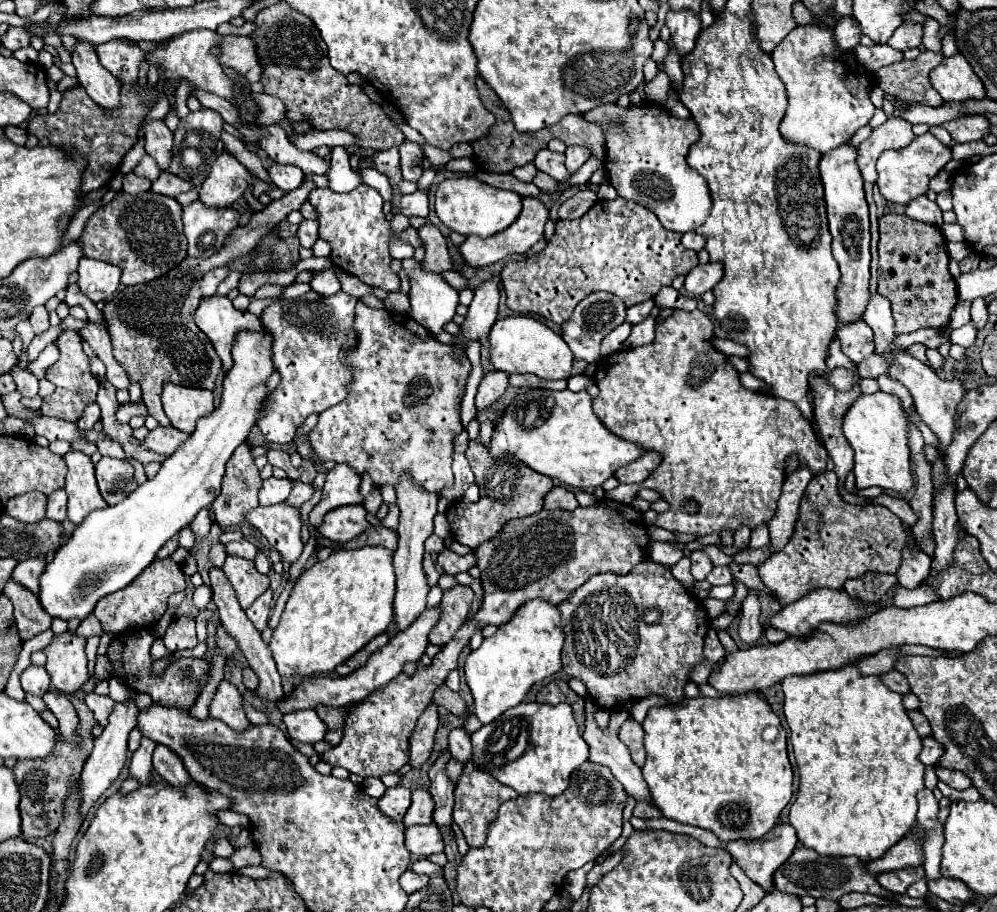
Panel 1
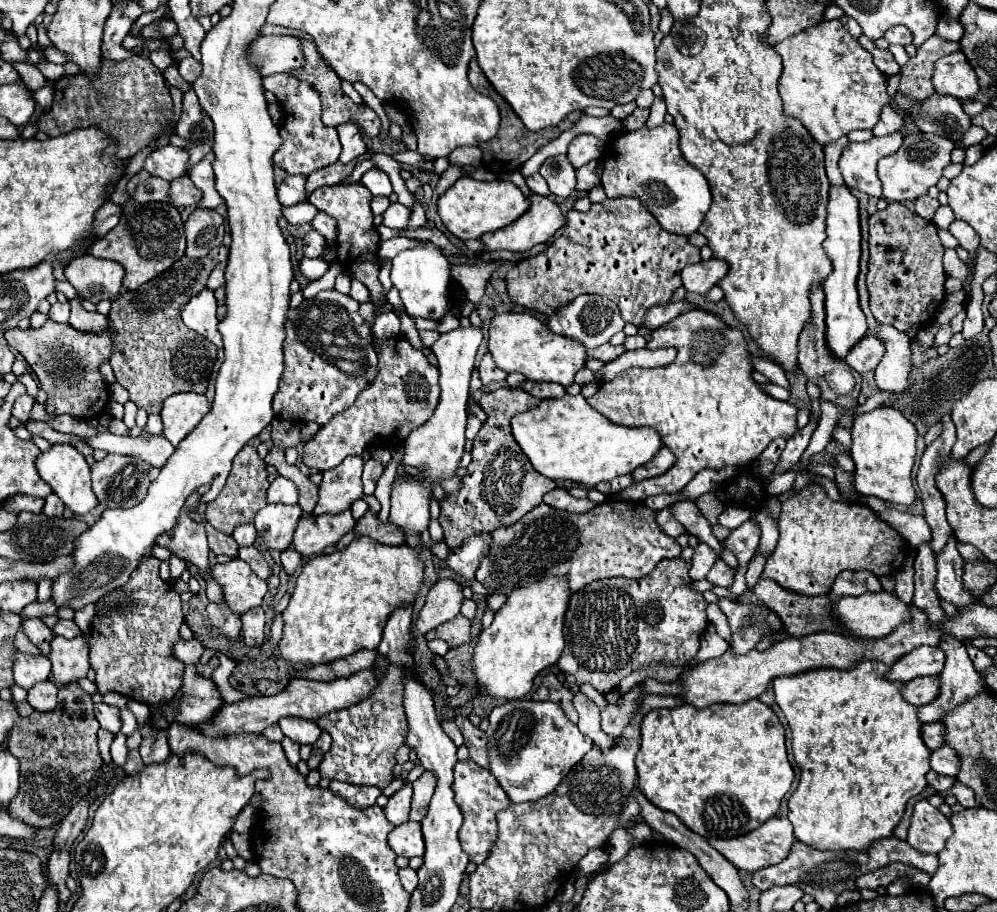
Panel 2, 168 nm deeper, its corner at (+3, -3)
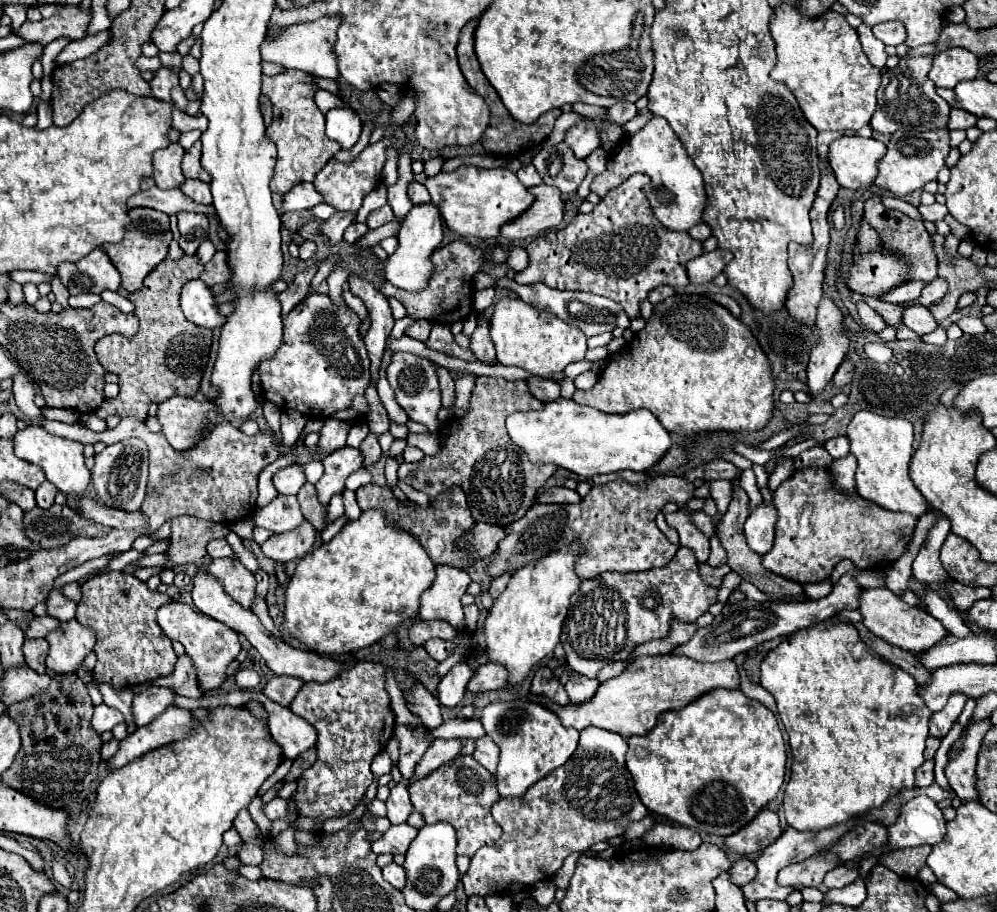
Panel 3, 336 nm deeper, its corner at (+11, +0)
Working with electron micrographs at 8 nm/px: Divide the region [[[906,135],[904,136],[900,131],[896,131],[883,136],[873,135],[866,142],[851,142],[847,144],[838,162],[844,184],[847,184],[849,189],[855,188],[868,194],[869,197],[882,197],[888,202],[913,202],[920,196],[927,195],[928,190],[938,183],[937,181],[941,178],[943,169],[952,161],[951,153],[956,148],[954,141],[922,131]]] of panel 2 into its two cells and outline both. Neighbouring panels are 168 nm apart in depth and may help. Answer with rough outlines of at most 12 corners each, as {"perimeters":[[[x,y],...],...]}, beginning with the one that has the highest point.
{"perimeters":[[[900,131],[845,146],[844,184],[882,197],[877,165],[902,146]],[[920,131],[877,165],[882,198],[913,202],[938,183],[954,141]]]}

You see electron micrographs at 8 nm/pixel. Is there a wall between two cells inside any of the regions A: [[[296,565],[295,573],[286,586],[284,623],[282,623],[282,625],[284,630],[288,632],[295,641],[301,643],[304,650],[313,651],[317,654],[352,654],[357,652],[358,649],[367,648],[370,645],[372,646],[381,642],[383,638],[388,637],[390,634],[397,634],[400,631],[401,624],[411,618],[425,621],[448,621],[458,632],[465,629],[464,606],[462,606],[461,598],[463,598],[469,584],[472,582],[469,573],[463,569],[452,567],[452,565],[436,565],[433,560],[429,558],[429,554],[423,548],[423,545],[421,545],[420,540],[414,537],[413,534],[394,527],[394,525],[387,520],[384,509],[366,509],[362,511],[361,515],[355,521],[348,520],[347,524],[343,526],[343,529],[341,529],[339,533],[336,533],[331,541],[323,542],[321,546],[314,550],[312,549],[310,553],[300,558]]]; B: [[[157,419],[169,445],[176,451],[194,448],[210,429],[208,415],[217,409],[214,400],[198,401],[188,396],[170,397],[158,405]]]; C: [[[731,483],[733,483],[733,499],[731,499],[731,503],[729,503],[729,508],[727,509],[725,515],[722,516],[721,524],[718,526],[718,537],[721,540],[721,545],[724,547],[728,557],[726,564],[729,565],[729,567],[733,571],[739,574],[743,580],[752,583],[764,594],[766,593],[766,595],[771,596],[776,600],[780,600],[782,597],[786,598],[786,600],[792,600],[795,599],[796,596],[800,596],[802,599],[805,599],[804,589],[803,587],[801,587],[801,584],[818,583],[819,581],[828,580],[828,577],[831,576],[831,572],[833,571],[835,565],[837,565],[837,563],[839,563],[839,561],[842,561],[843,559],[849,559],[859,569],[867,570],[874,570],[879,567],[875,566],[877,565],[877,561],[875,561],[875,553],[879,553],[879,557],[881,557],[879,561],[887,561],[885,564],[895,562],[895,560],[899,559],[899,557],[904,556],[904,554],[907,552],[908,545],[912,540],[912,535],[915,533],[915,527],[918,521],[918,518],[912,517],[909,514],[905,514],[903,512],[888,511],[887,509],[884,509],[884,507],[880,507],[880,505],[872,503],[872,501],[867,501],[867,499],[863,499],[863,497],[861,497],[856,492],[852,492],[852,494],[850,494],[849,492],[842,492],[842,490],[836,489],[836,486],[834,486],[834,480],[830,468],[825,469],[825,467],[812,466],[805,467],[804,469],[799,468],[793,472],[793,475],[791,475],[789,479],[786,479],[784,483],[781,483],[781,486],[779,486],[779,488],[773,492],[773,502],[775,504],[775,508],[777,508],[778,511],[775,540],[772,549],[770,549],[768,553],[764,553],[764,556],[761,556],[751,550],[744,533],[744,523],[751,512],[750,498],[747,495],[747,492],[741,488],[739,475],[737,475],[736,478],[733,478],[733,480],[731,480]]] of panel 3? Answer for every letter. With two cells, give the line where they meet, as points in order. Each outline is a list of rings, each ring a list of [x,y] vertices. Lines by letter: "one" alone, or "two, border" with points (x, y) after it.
A: two, border (436, 565), (433, 582), (419, 598), (417, 618)
B: one
C: two, border (762, 556), (761, 562), (767, 568), (800, 584)

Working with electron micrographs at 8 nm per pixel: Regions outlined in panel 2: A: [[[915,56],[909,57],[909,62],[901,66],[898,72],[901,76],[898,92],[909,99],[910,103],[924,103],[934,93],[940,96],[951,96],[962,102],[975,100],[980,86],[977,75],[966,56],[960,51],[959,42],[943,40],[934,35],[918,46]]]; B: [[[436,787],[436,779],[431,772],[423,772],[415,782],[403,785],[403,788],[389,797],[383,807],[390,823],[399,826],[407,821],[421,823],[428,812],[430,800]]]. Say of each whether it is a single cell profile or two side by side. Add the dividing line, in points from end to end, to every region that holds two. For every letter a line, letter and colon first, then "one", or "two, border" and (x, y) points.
A: two, border (959, 51), (943, 55), (933, 65), (930, 79), (935, 92)
B: two, border (412, 783), (413, 791), (407, 816), (408, 820)

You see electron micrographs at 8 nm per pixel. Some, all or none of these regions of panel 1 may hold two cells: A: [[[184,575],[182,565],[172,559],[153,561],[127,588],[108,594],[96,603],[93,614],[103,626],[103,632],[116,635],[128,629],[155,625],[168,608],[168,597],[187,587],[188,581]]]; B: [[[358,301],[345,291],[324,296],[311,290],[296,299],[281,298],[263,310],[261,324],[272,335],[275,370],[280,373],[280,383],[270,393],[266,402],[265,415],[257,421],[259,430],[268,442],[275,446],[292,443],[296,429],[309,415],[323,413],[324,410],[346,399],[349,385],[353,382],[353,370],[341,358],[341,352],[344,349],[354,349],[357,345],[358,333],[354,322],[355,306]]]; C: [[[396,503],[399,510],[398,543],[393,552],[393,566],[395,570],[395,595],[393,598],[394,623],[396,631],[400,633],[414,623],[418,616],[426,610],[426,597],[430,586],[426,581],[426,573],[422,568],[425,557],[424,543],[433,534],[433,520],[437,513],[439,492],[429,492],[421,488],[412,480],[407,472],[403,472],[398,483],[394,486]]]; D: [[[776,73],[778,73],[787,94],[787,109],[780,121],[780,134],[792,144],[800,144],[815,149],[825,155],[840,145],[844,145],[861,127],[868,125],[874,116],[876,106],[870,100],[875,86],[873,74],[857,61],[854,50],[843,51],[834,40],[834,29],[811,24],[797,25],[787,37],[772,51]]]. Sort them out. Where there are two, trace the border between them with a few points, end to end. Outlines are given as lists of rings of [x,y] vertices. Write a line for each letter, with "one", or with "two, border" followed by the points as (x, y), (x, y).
A: one
B: one
C: one
D: one

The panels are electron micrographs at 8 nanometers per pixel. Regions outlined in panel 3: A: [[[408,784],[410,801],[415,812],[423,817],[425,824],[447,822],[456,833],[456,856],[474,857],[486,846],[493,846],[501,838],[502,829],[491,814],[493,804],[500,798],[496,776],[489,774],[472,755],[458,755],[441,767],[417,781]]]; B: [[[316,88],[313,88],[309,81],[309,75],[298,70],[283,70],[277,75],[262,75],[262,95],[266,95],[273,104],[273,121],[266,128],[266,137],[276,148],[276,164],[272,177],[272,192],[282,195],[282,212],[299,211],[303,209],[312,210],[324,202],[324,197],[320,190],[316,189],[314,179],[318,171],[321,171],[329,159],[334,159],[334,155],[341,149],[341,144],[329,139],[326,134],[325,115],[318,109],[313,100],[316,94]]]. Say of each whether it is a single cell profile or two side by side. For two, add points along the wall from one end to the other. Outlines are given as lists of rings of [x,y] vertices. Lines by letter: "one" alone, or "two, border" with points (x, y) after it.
A: one
B: two, border (313, 182), (302, 181), (295, 184), (283, 196)

